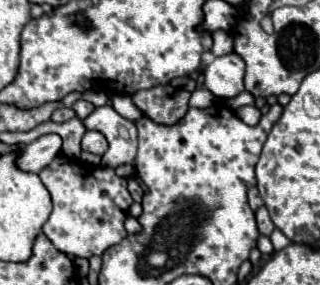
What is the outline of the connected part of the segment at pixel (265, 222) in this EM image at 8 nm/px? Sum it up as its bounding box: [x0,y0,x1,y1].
[255,207,275,235]

